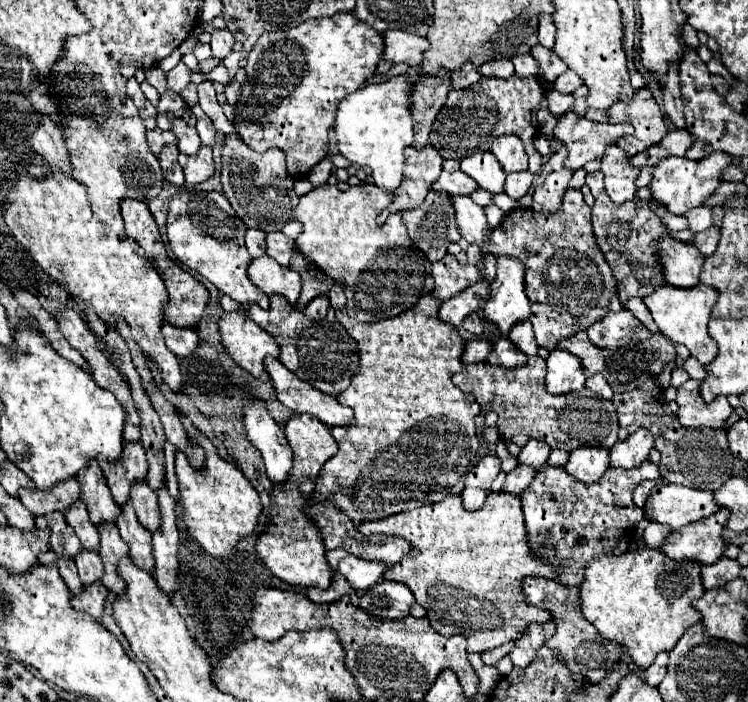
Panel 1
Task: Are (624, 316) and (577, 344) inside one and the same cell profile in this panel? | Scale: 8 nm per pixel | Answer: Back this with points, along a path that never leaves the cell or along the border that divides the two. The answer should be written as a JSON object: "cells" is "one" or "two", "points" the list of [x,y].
{"cells":"two","points":[[586,332],[588,339],[596,347],[601,347],[602,349],[632,346],[648,340],[651,334]]}

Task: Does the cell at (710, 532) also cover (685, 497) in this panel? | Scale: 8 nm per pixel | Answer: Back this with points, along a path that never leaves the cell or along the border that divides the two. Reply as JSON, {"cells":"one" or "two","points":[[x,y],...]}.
{"cells":"two","points":[[671,531],[679,531],[682,527],[686,527],[687,524],[695,523],[710,515],[715,515],[721,508]]}

